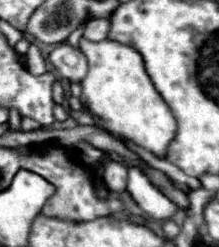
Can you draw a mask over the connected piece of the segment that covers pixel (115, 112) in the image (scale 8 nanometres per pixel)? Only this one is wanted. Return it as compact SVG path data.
M82 37L80 49L90 63L88 75L82 79L84 108L108 133L122 135L124 139L144 147L146 151L164 157L170 141L176 135L176 119L146 75L142 57L132 47L108 39L92 43Z

